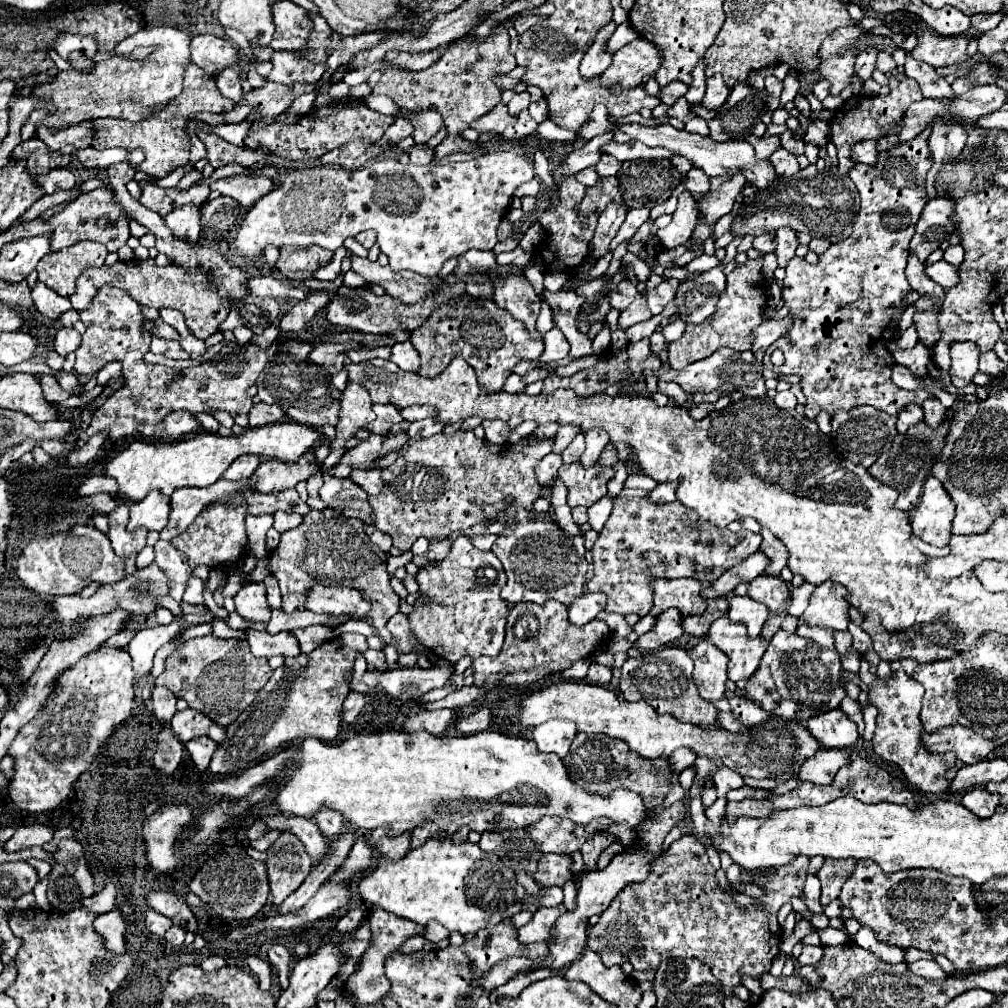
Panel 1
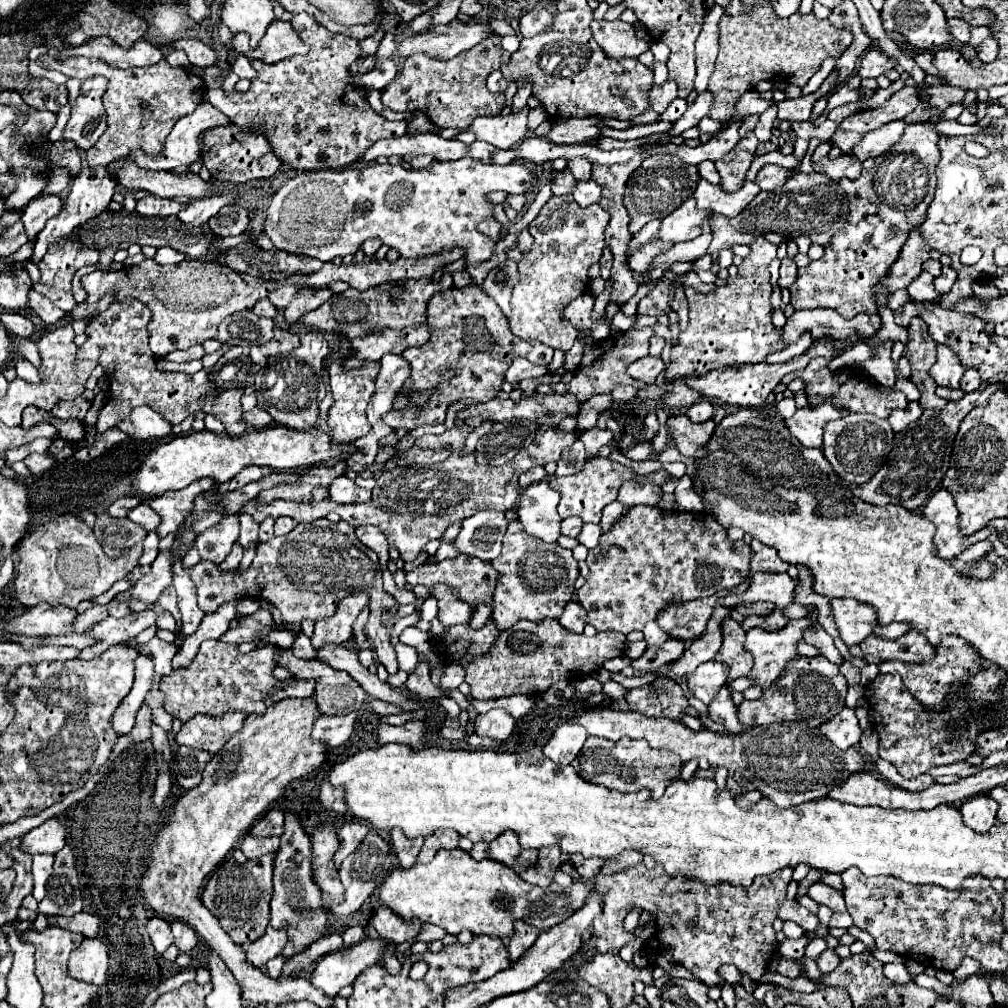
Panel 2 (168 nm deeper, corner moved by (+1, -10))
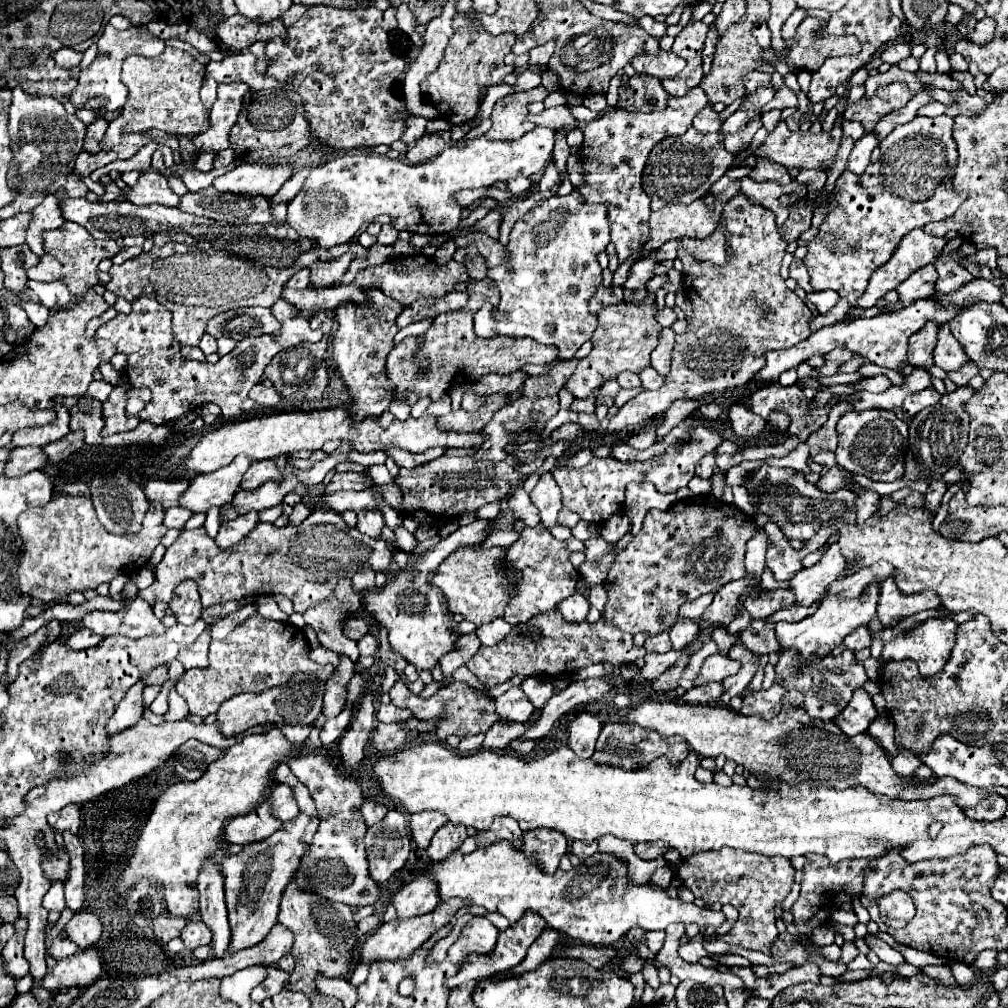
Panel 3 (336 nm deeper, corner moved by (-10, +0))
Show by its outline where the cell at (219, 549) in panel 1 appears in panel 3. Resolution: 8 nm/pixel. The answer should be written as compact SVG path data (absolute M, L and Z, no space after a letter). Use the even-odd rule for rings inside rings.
M255 511L243 515L243 517L237 517L233 521L227 521L227 523L221 523L218 534L215 538L215 543L220 549L230 549L231 545L239 543L255 525L257 525L259 517Z

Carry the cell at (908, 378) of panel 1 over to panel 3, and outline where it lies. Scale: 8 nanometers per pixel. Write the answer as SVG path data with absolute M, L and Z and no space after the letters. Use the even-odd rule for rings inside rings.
M921 299L921 301L915 301L915 305L909 305L907 309L899 309L899 311L893 311L893 313L885 313L885 315L879 315L879 317L873 317L873 319L855 319L855 321L841 321L841 323L835 323L831 327L823 327L819 329L817 333L811 333L801 345L795 345L791 349L783 349L783 351L771 351L767 353L767 365L755 375L755 383L759 385L769 385L769 383L775 383L779 379L779 375L791 367L797 367L799 363L807 361L811 355L823 355L823 353L829 353L831 349L843 345L847 347L849 351L857 353L857 355L863 355L867 359L871 359L875 365L883 365L883 367L889 367L889 369L897 369L901 367L901 363L907 363L905 361L905 349L907 349L907 339L917 333L927 321L933 321L935 325L945 325L949 323L955 315L959 313L959 307L955 305L939 305L939 301L933 301L933 299Z

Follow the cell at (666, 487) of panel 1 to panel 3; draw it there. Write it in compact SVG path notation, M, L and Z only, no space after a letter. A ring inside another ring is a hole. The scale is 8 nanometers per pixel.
M711 453L711 455L705 455L703 457L703 461L699 461L699 465L697 465L697 477L701 477L701 479L711 479L711 475L715 473L715 455L717 453Z

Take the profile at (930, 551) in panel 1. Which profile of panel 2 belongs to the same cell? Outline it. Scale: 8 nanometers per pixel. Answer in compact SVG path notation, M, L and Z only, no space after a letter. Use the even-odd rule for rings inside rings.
M988 540L980 541L968 547L968 549L966 549L965 552L959 554L956 559L962 562L976 561L990 549L991 543Z

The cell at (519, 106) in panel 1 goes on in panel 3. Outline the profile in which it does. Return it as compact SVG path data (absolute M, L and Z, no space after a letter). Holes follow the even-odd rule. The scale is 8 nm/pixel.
M549 41L549 43L545 43L545 45L539 45L539 47L533 47L533 49L529 51L531 71L539 71L537 65L543 65L543 67L545 67L547 61L551 59L553 51L555 51L555 43L553 43L553 41Z

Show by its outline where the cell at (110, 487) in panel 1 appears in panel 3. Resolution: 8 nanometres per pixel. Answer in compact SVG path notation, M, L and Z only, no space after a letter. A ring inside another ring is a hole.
M173 507L173 509L167 509L165 519L163 519L163 521L165 521L163 525L181 531L191 517L193 517L193 511L189 511L189 509L185 509L185 507Z

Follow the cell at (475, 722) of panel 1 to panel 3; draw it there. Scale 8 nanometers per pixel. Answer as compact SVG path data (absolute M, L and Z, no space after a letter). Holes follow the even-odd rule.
M521 685L511 687L507 693L497 697L495 705L497 705L499 715L509 717L511 721L517 721L517 723L527 723L531 713L535 711L533 703L527 699L527 695L523 693Z

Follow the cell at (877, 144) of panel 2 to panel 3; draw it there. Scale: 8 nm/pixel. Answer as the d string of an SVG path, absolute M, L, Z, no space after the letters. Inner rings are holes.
M865 133L865 135L855 143L855 147L853 147L851 155L849 155L847 171L861 175L861 173L867 169L867 165L869 165L869 157L871 157L871 151L873 151L877 145L879 145L877 135L873 135L873 133Z

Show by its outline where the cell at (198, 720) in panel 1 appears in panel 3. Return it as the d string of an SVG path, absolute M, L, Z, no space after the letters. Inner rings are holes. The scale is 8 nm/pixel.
M295 673L289 683L283 683L279 687L273 687L261 693L241 693L227 699L217 711L217 721L221 723L221 729L227 737L237 735L255 725L265 725L265 723L309 725L321 713L323 693L325 693L325 681L321 681L317 675Z

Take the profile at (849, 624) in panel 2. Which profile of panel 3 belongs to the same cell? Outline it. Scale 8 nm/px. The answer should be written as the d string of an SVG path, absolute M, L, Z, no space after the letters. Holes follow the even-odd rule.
M889 577L881 585L877 615L879 615L881 623L885 627L889 627L895 617L909 617L909 615L915 615L919 611L937 609L937 607L941 607L941 599L935 591L925 589L919 593L905 595L903 591L899 591L895 581Z

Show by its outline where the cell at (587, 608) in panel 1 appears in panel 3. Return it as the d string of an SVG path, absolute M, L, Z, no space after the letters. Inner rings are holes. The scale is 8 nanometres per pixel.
M573 593L573 597L559 601L557 613L561 613L563 621L567 621L567 623L581 623L581 621L585 621L585 617L589 613L589 601L581 593Z

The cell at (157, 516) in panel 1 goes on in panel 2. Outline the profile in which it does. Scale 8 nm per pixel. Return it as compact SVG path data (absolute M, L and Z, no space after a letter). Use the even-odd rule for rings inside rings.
M200 479L192 485L188 485L186 489L168 491L160 497L154 497L150 501L150 507L162 519L156 529L158 537L166 537L168 533L174 533L176 527L180 527L180 523L184 521L184 515L188 515L188 507L192 507L192 499L200 491L210 491L210 489L212 489L212 483L208 483L208 479Z

